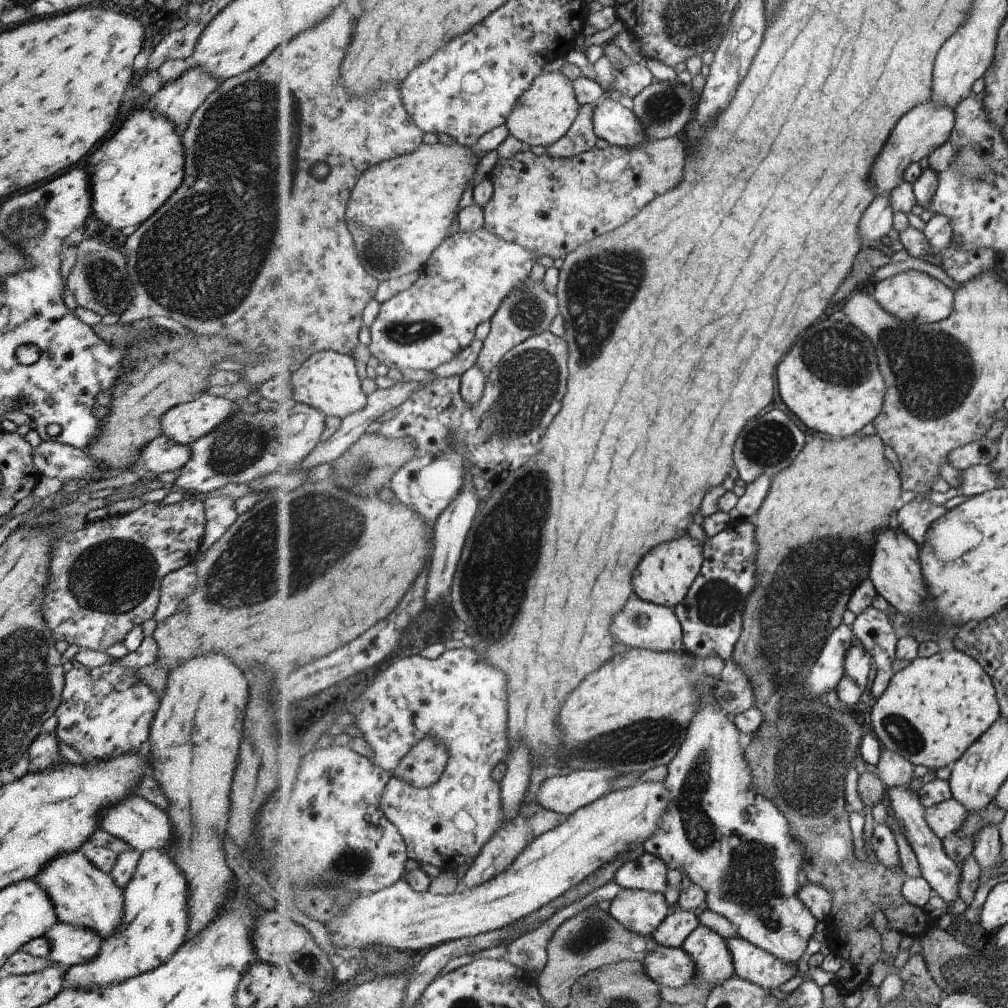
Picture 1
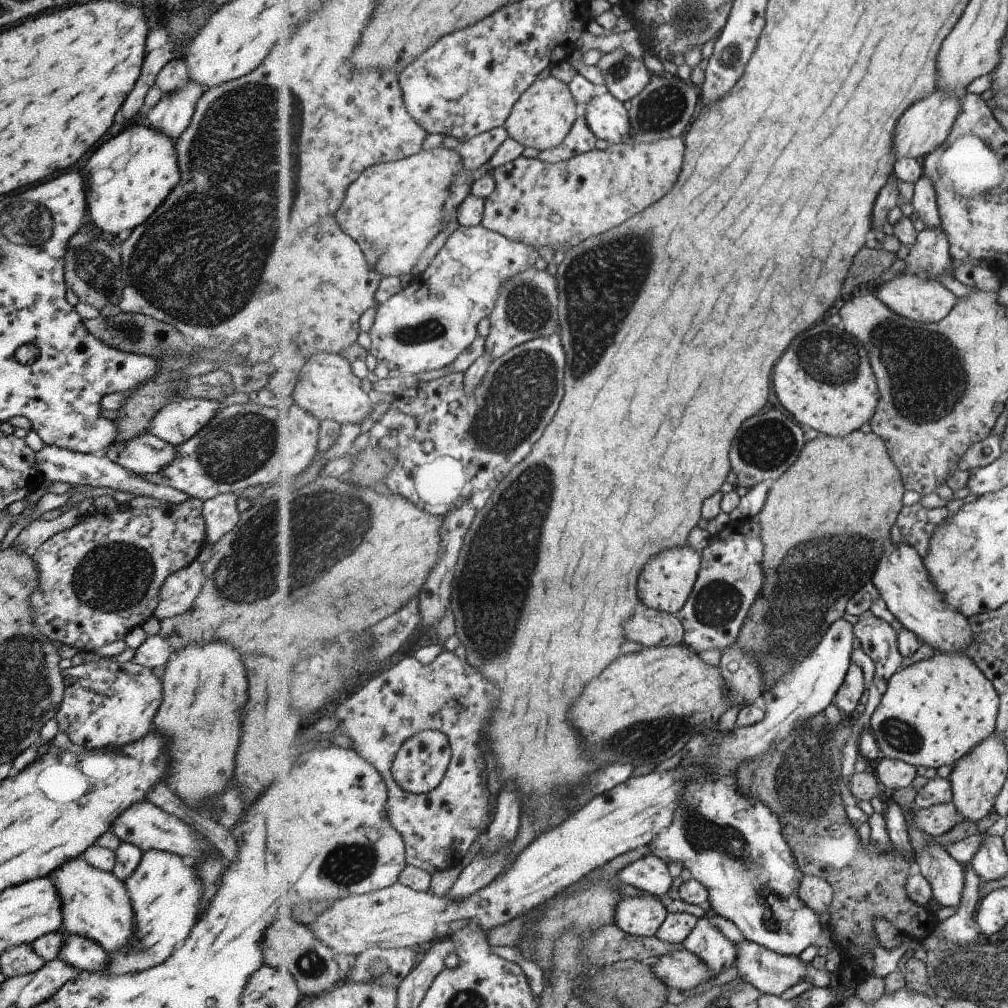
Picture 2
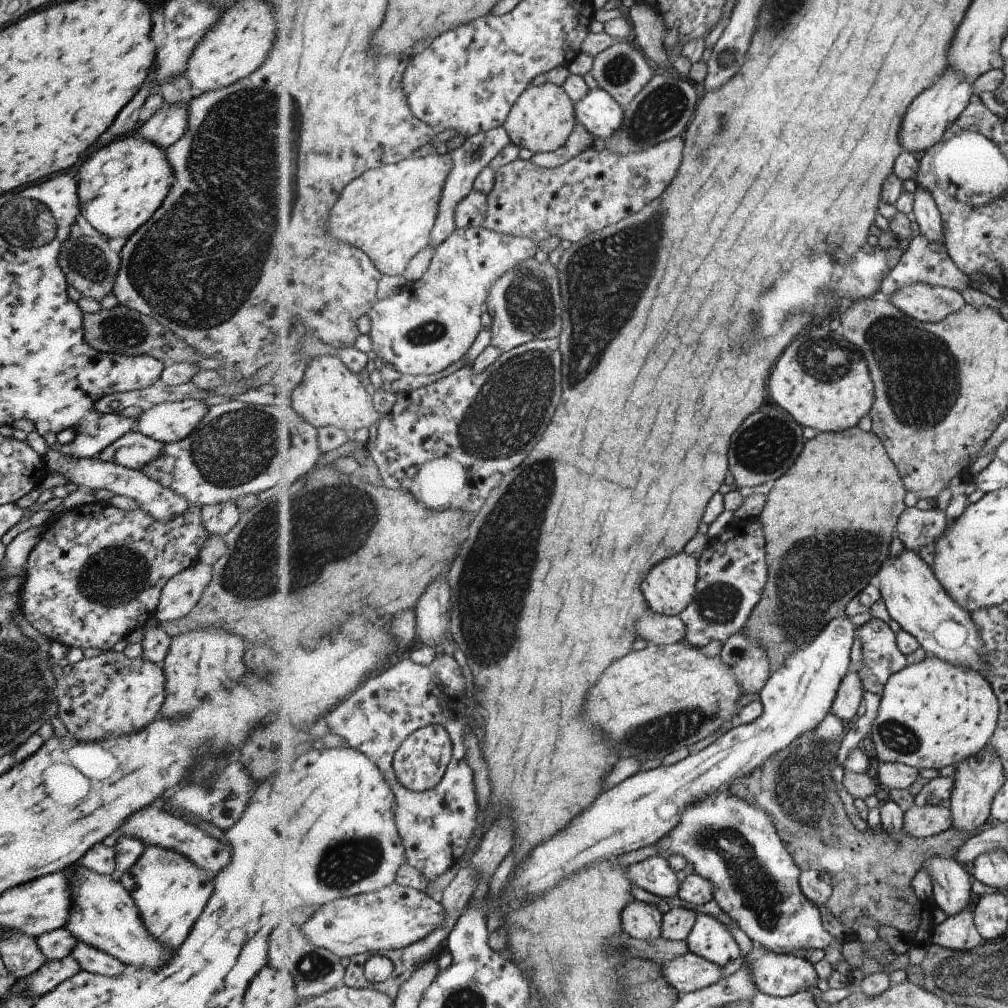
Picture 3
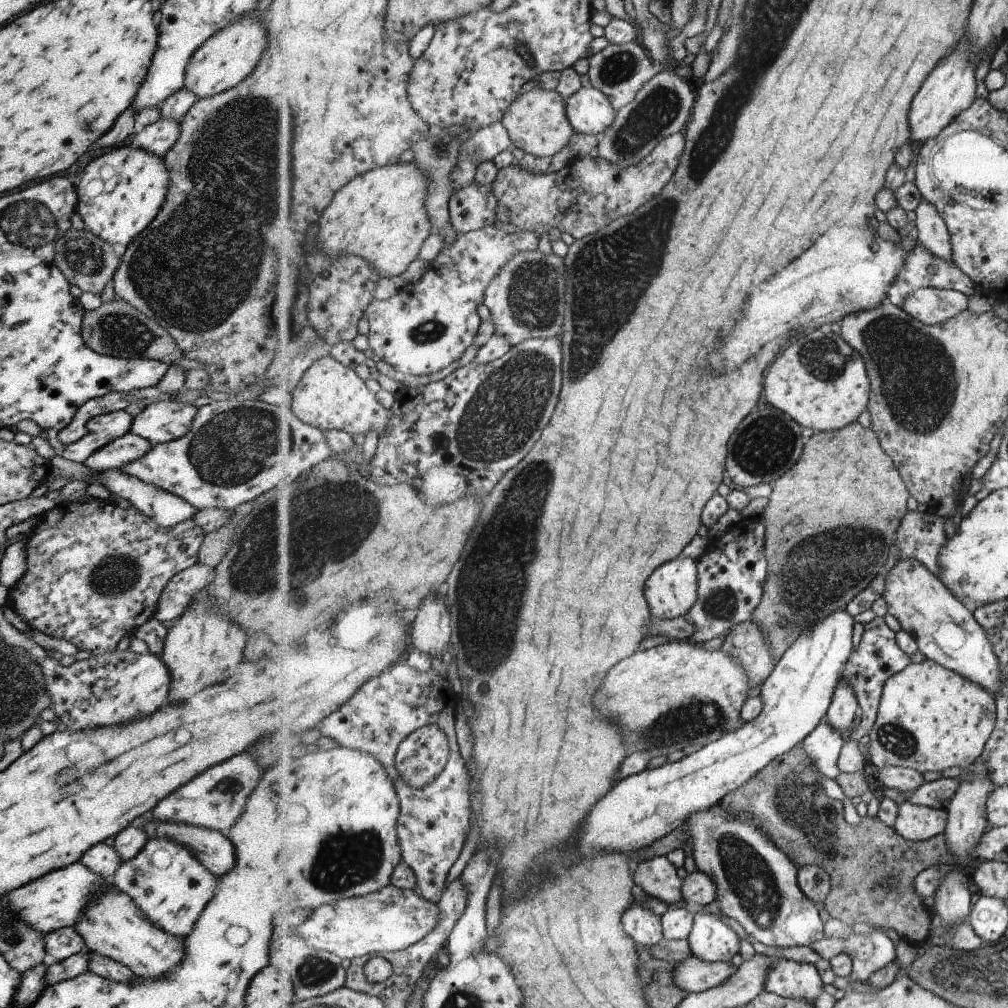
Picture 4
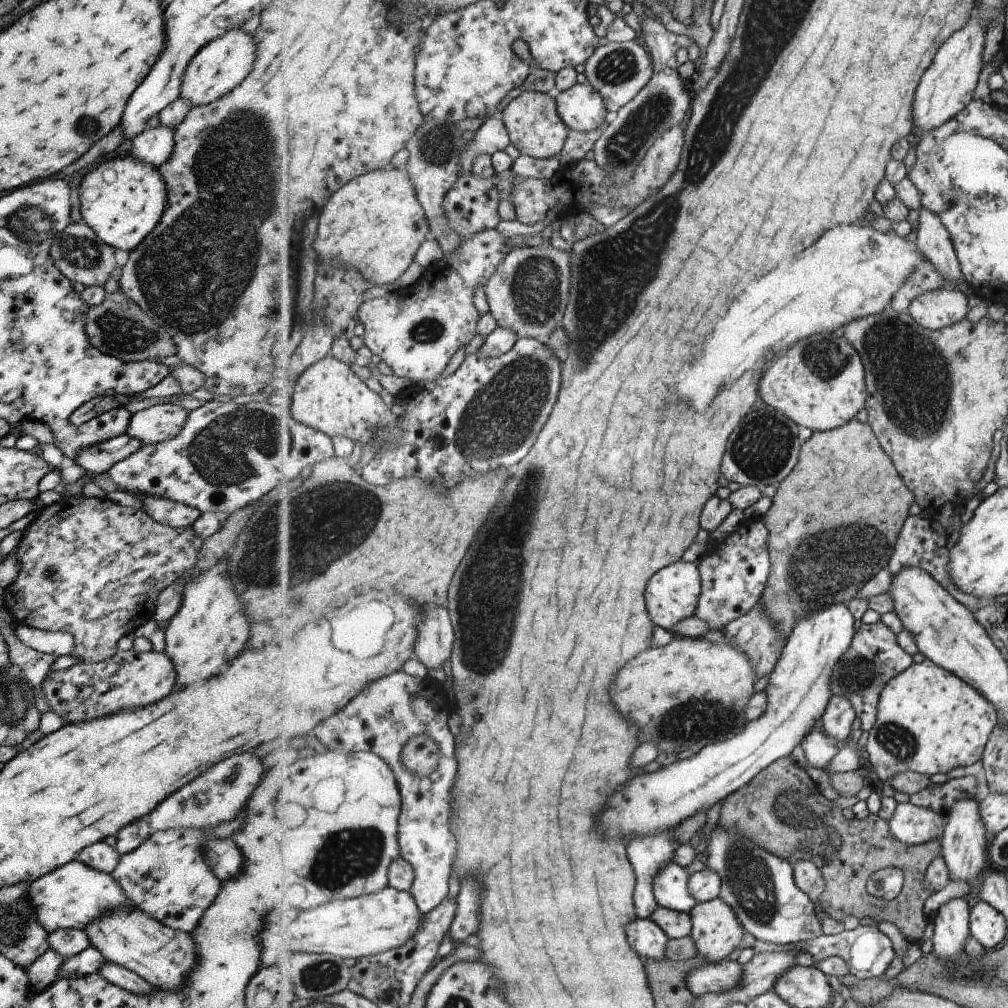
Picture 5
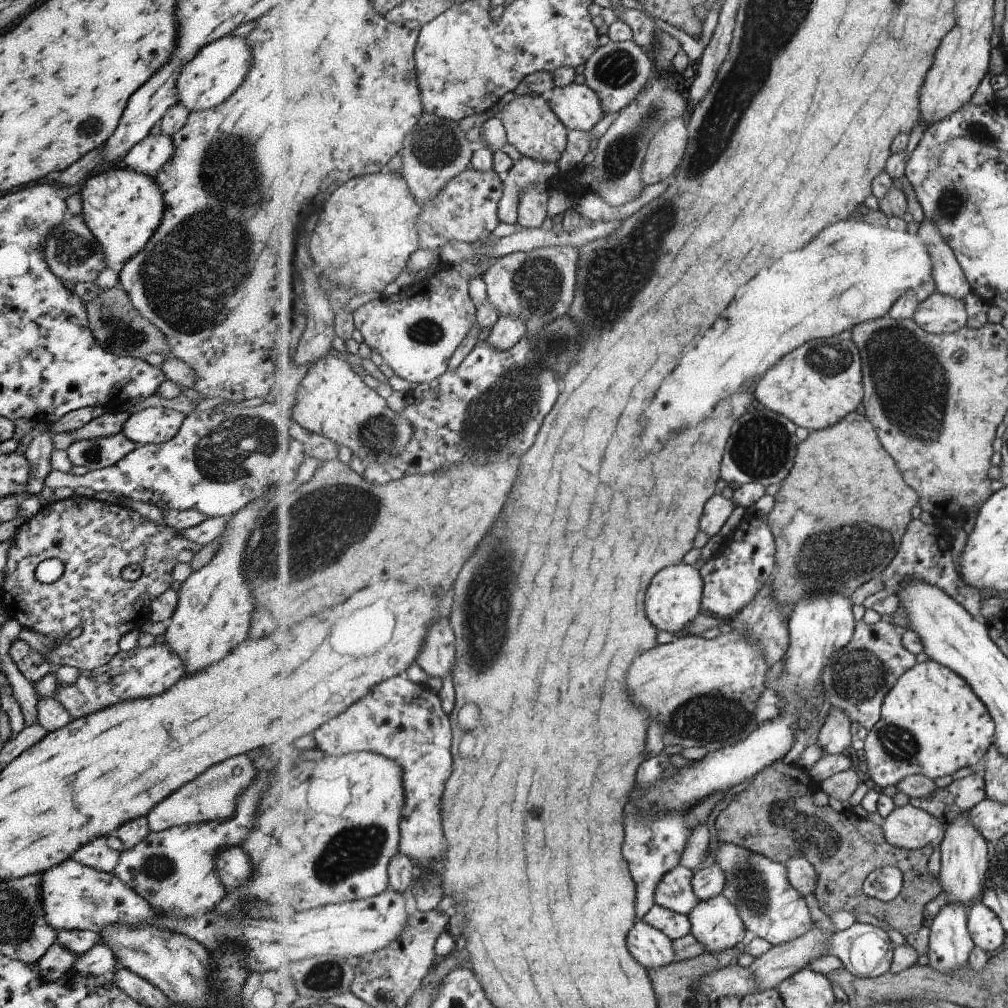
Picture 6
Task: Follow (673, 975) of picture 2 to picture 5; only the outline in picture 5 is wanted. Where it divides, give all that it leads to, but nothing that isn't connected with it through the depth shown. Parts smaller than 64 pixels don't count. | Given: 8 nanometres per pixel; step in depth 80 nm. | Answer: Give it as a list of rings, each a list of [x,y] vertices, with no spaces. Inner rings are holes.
[[[725,960],[695,967],[686,976],[686,986],[697,997],[702,994],[734,989],[743,976],[742,964]]]

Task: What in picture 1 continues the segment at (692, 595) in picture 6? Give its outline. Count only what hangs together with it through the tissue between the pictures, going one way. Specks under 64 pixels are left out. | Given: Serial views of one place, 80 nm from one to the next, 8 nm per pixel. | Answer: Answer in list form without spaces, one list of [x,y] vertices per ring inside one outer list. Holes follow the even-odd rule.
[[[689,533],[683,538],[665,542],[661,546],[657,546],[655,550],[651,550],[651,554],[647,554],[647,558],[643,558],[643,562],[639,564],[639,570],[635,574],[637,576],[635,594],[647,602],[675,609],[690,594],[695,580],[702,573],[703,562],[705,562],[704,542],[695,540]]]

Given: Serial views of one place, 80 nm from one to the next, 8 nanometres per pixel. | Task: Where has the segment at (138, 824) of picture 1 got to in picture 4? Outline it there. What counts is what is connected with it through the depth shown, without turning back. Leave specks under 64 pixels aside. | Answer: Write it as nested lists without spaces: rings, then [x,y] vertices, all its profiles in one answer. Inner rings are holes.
[[[147,820],[142,829],[147,839],[157,836],[185,847],[214,877],[223,876],[234,865],[232,844],[220,831],[155,820]]]

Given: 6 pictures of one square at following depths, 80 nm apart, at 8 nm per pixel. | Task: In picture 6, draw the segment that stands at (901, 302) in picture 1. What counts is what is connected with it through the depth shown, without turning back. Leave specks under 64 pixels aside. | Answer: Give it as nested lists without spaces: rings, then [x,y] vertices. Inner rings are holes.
[[[936,290],[927,300],[919,304],[913,319],[927,332],[953,334],[965,327],[969,315],[964,299]]]

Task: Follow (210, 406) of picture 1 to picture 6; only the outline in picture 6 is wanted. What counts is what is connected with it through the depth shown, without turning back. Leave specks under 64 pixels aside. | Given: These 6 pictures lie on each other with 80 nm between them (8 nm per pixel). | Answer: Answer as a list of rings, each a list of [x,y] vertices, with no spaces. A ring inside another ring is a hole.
[[[148,407],[130,414],[120,432],[137,446],[161,444],[175,436],[184,418],[183,413],[171,408]]]

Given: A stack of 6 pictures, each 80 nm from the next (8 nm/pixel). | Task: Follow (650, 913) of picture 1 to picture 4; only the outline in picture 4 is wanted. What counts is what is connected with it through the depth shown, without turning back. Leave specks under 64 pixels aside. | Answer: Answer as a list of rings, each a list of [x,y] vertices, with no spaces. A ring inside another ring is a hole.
[[[635,902],[625,913],[625,930],[634,938],[634,942],[646,947],[659,944],[664,938],[662,915],[646,909],[639,902]]]

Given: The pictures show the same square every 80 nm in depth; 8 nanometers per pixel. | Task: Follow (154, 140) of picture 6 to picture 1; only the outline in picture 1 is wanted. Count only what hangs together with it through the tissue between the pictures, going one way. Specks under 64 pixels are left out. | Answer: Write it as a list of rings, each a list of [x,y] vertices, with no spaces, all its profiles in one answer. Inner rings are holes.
[[[191,67],[179,78],[162,84],[154,95],[152,109],[155,114],[167,118],[175,126],[175,134],[181,136],[187,128],[191,114],[217,86],[215,78]]]

